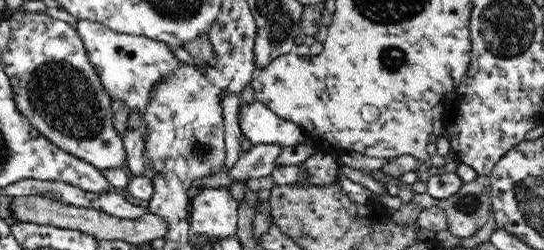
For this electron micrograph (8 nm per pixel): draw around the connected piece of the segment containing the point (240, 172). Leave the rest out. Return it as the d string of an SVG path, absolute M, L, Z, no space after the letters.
M257 144L244 154L240 154L236 164L226 172L235 181L242 181L255 177L267 177L272 175L276 168L277 157L281 153L283 146Z

